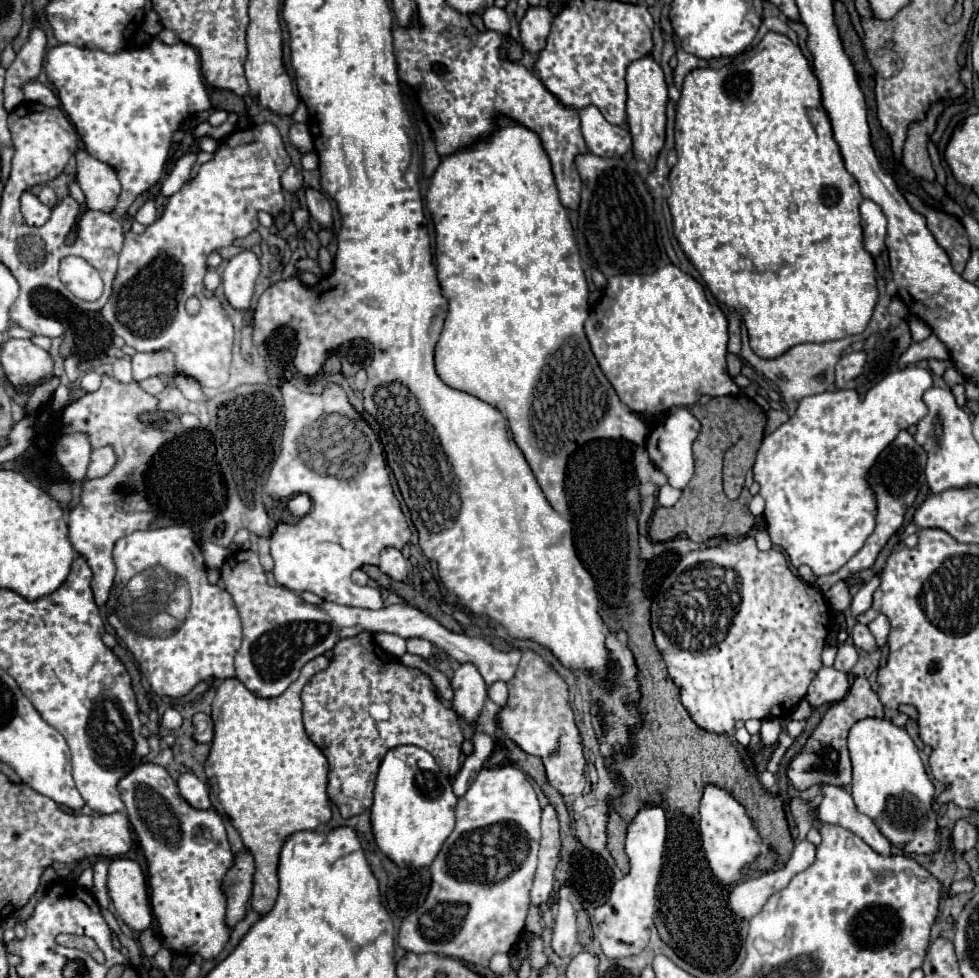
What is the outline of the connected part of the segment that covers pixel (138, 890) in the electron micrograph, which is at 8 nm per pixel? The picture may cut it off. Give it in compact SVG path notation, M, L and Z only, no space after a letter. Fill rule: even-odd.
M115 858L109 864L107 890L115 906L115 914L135 932L151 926L151 906L141 866L129 858Z

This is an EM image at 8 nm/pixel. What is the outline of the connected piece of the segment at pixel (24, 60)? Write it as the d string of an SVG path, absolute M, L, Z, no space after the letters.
M33 28L29 42L17 52L15 62L5 74L5 108L11 112L23 102L23 86L35 80L43 68L47 38L41 28Z

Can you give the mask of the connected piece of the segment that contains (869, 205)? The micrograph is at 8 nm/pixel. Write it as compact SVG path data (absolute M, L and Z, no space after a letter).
M863 200L859 212L861 212L863 234L865 234L865 250L875 258L885 250L887 218L883 216L881 208L871 200Z

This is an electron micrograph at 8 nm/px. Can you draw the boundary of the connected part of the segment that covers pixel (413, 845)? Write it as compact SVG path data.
M419 746L391 748L381 762L371 806L371 826L379 850L397 866L403 862L413 868L429 866L455 828L455 804L451 778L443 776L427 750Z

